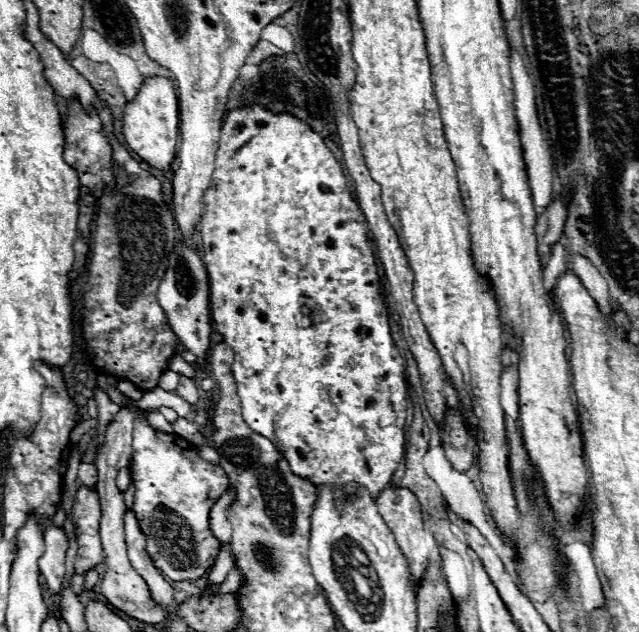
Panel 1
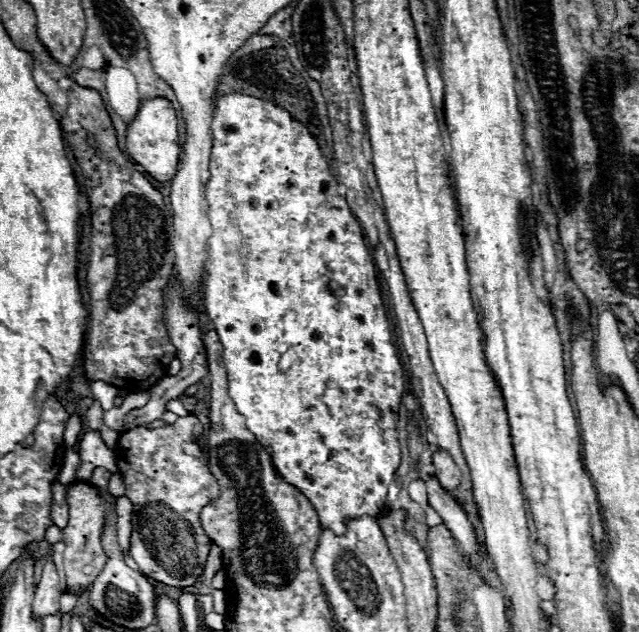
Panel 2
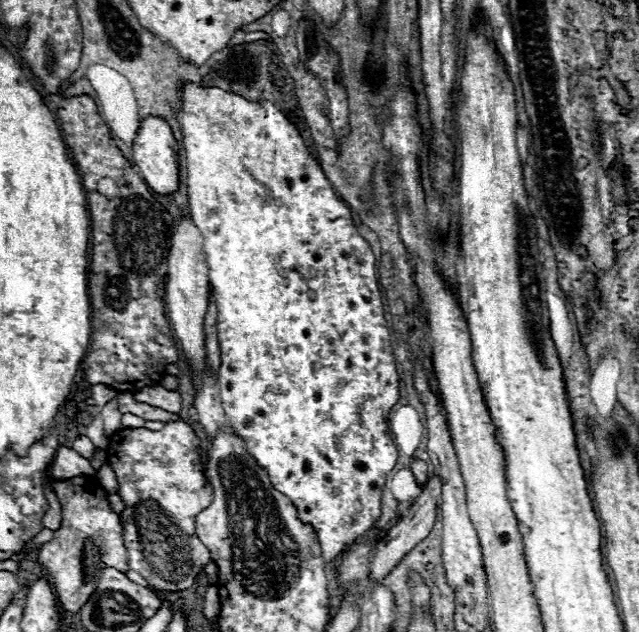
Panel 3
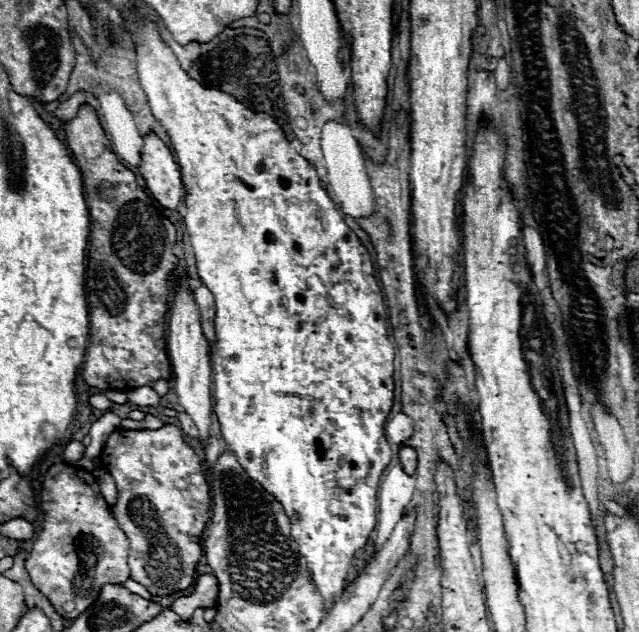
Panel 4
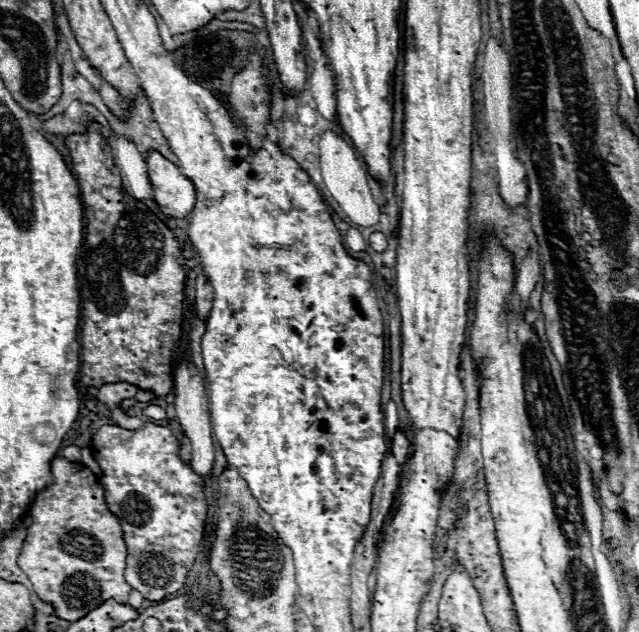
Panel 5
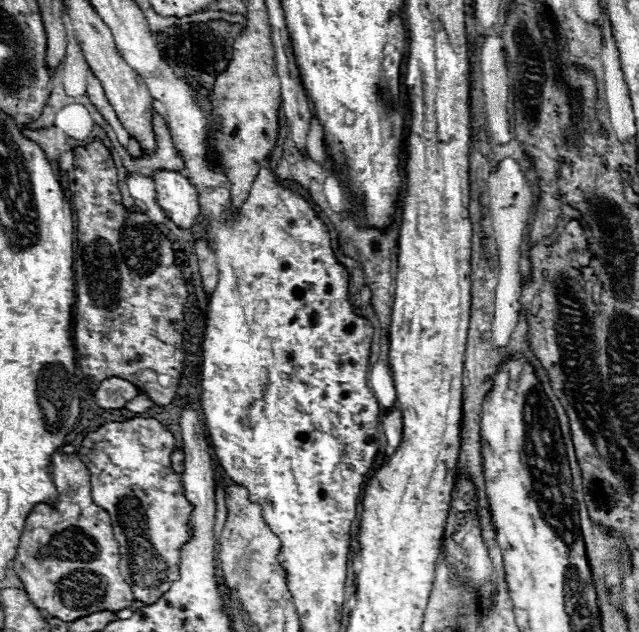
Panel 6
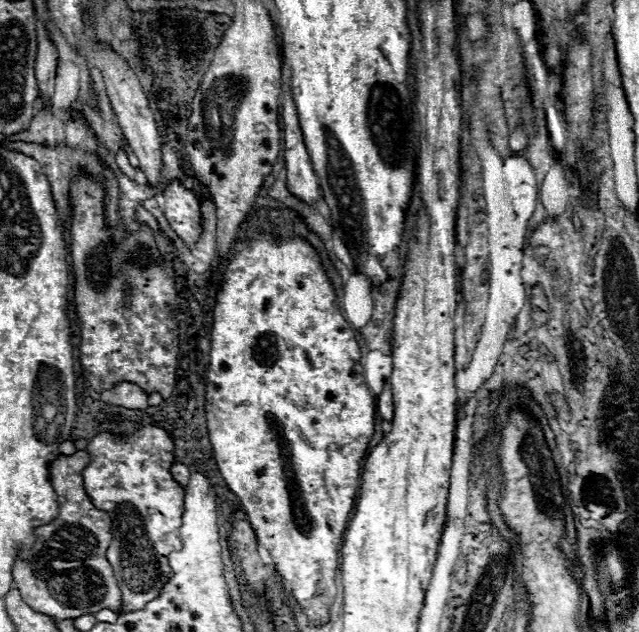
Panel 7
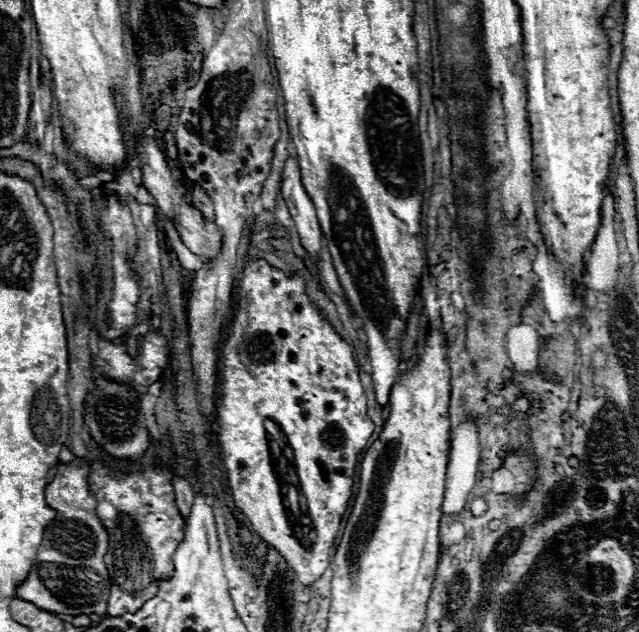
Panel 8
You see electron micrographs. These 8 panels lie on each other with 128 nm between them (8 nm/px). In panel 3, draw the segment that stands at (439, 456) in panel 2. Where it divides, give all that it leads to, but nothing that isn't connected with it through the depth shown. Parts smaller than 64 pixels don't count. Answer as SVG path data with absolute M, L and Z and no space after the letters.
M434 476L434 478L422 488L422 494L414 500L412 508L402 516L402 520L400 520L396 526L392 526L392 528L386 532L384 538L380 538L380 540L376 542L376 548L374 548L372 560L370 560L370 578L372 578L374 582L378 582L380 578L388 576L388 574L400 564L400 560L402 560L420 540L424 540L424 538L428 536L428 532L430 532L430 528L432 528L432 524L434 524L434 518L436 518L436 506L440 504L440 494L442 494L442 482L440 482L438 476Z

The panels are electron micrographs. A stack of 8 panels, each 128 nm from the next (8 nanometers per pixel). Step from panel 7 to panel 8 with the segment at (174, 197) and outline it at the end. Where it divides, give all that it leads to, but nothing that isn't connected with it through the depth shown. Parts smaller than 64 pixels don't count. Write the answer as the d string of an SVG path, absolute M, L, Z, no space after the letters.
M180 204L180 238L198 256L216 258L222 244L222 232L216 224L206 222L204 216L190 204Z

